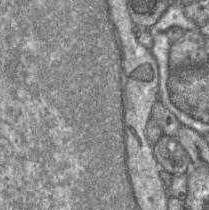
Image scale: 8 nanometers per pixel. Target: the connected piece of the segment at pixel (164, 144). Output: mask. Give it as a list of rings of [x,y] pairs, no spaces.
[[[162,135],[153,144],[153,153],[158,164],[172,175],[187,174],[191,159],[175,136]]]

